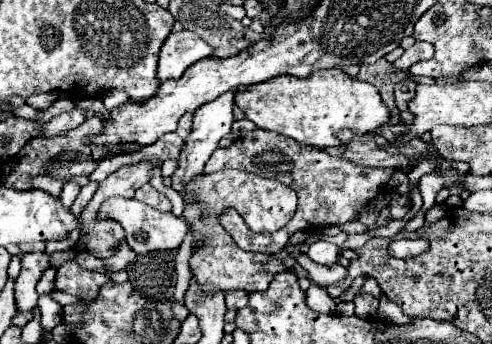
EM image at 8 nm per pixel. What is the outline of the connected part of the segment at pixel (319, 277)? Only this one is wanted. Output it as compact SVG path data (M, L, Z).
M289 243L285 249L287 249L289 255L291 255L291 257L293 257L293 259L295 259L295 261L309 273L311 281L317 283L317 285L321 285L321 287L335 285L335 283L339 283L339 281L347 275L347 269L345 269L343 265L339 265L339 263L333 263L333 265L325 267L325 265L319 265L319 263L311 261L311 259L307 257L307 253L297 251L291 243Z

